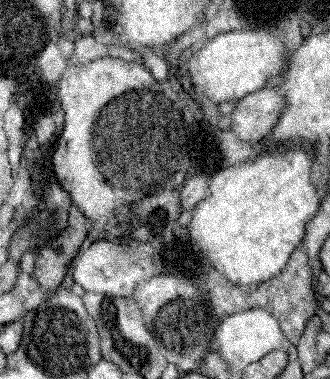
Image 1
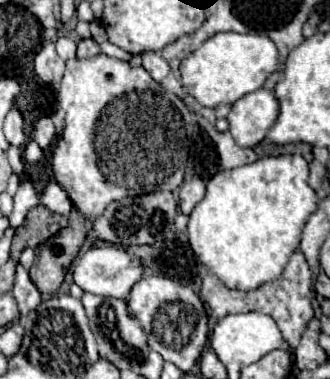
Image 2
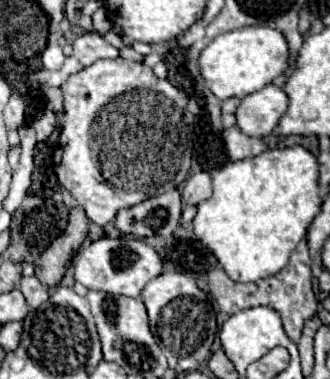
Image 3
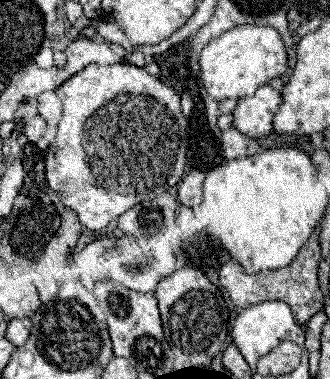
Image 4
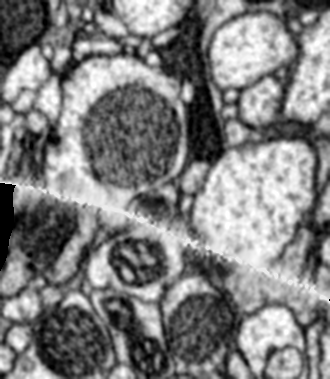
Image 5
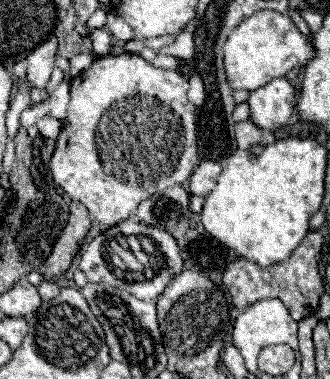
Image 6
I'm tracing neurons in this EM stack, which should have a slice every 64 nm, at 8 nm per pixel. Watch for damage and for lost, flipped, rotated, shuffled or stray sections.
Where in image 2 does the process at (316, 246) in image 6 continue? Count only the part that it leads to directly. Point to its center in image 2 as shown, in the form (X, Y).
(288, 300)

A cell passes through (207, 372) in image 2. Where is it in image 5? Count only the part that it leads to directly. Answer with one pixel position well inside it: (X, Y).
(237, 368)

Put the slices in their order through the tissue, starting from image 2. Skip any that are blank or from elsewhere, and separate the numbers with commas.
2, 1, 3, 4, 5, 6

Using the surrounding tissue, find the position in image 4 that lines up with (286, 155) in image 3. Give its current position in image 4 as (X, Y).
(278, 159)

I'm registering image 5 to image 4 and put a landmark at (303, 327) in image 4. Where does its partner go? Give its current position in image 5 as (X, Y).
(303, 335)

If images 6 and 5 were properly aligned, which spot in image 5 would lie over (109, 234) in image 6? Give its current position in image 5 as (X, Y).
(117, 237)

